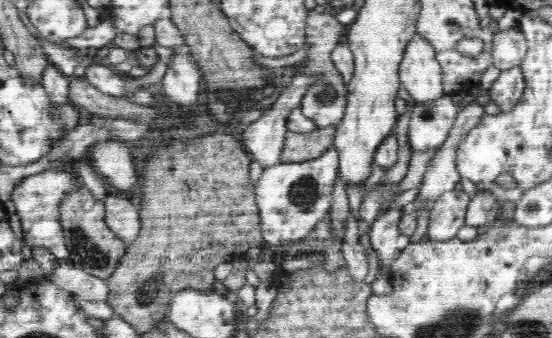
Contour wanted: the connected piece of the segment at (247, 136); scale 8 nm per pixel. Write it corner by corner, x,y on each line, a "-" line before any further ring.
298,72
292,77
292,81
290,81
290,84
287,85
284,91
280,92
280,96
270,109
264,111
264,115
259,119
251,122
247,129
242,132
242,135
239,136
244,139
244,147
248,148
254,160
262,164
263,169
268,169
268,167
280,163
285,135
289,130
287,128
287,117
294,108
300,107
304,94
306,94
308,89
312,87
312,85
315,85
316,82
318,82
316,76

